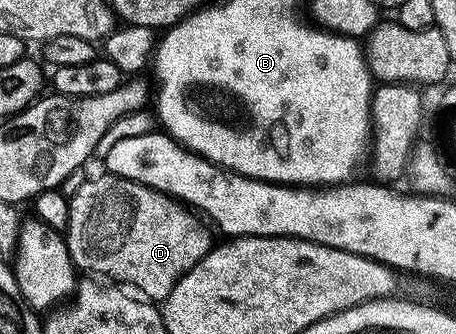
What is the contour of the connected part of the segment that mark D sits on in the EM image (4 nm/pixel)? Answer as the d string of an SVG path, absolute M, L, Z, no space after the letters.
M108 172L102 175L102 178L93 178L83 183L69 202L67 241L73 265L78 271L85 273L86 270L89 273L86 275L124 284L154 303L164 303L171 292L175 292L179 280L190 274L215 249L214 231L178 199L161 194L142 182L123 180Z

